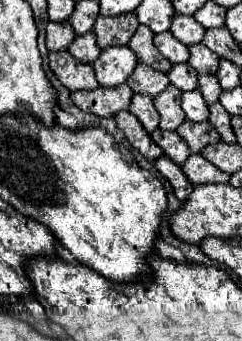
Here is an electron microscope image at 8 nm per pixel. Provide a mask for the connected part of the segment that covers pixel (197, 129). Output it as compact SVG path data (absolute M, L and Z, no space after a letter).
M184 120L176 132L186 140L186 144L190 146L190 150L194 154L198 154L204 146L208 144L216 144L220 140L220 134L214 130L214 126L210 126L210 122L202 122L202 124L196 124L196 122L190 122L190 120Z

